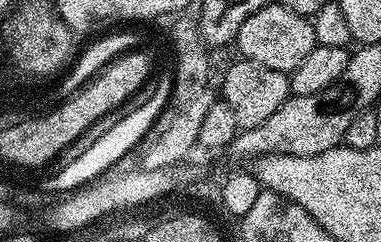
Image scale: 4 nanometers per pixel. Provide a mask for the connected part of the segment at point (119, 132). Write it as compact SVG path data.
M170 65L163 67L161 74L159 75L158 73L154 77L154 80L156 82L155 93L149 96L143 106L133 111L125 112L123 118L116 125L104 132L80 157L70 162L63 170L48 175L49 178L41 183L43 191L52 194L59 194L59 192L67 194L76 191L100 179L105 173L111 170L109 169L111 166L125 157L135 146L137 148L146 139L147 133L151 131L156 118L159 117L164 108L168 107L172 99L174 93L174 69Z

